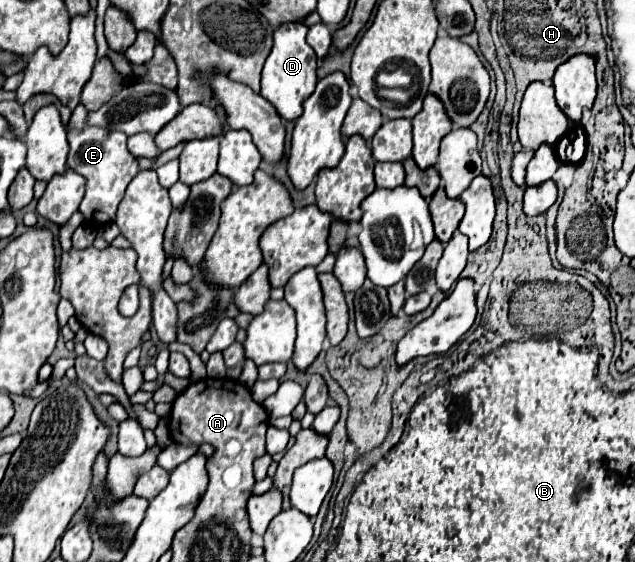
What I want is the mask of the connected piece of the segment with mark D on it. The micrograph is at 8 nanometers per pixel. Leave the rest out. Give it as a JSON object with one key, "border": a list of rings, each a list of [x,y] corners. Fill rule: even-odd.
{"border":[[[300,22],[282,24],[274,32],[274,46],[262,70],[262,98],[266,98],[284,120],[296,120],[302,114],[302,102],[314,92],[316,86],[316,54],[306,44],[308,28]]]}

